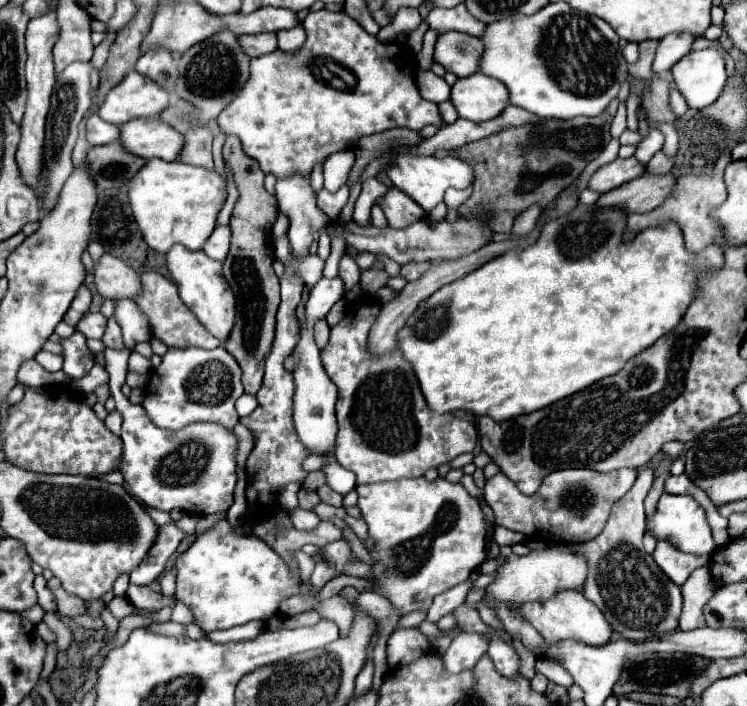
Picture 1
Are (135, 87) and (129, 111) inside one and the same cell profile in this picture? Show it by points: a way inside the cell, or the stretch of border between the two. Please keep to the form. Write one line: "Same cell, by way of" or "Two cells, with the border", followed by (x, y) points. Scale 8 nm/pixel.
Same cell, by way of (125, 93)

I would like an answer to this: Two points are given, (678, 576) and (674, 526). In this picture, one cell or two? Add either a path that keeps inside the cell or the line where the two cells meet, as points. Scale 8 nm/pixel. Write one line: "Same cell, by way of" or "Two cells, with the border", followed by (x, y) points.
Two cells, with the border (658, 541), (665, 540), (671, 542), (678, 550), (684, 551), (686, 554), (696, 555), (699, 557), (704, 556)

